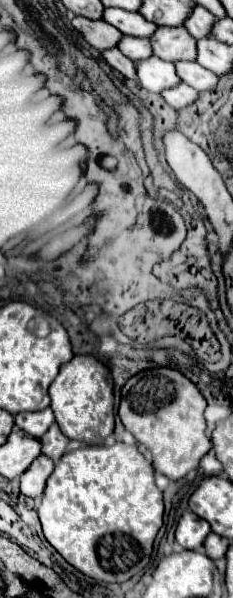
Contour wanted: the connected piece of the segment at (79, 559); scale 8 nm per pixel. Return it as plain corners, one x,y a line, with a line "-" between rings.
123,442
113,446
81,446
67,452
55,466
37,512
47,542
73,568
99,582
125,582
149,562
153,540
163,524
163,494
155,486
151,462
145,460
137,446

